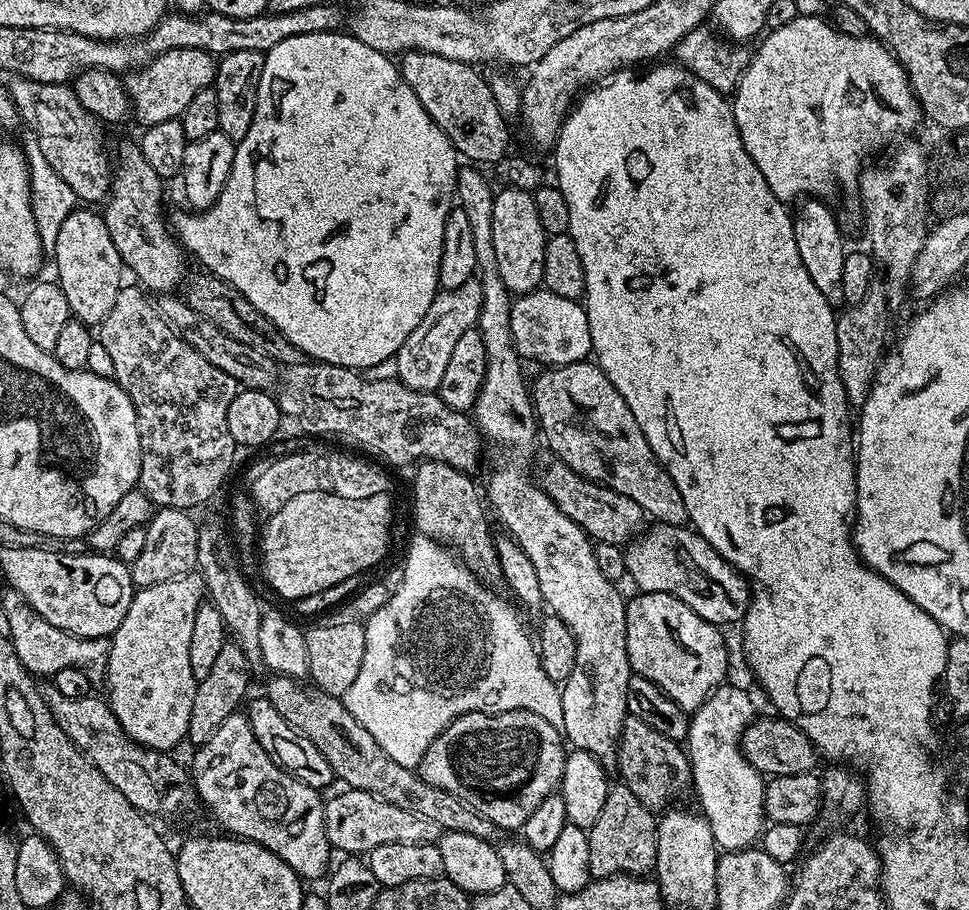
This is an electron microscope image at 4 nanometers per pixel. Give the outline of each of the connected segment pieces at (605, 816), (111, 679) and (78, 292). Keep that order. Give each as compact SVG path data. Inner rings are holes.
M624 783L611 785L594 826L587 829L590 842L590 874L593 878L621 874L648 874L655 869L658 834L657 817L628 790Z
M195 571L158 582L158 586L146 586L133 595L126 618L122 618L118 630L110 637L106 648L108 706L127 736L144 748L171 753L176 750L172 748L185 743L190 726L190 706L194 706L198 683L194 670L190 670L190 633L194 630L194 614L198 614L198 606L205 600L204 578Z
M84 206L77 207L62 222L57 244L50 252L56 255L55 279L62 294L66 294L69 313L83 324L99 326L106 314L110 314L122 287L120 255L110 239L110 230L106 230L103 215Z

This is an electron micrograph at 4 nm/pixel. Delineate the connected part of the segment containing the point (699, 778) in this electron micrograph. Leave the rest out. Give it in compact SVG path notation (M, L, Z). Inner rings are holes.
M725 682L708 695L706 702L691 713L688 722L688 739L686 751L689 766L692 768L692 783L696 796L700 799L699 811L708 820L710 830L716 839L717 849L736 852L739 848L753 847L761 839L766 827L764 814L765 777L744 757L740 750L740 739L746 726L754 719L752 696L744 688Z

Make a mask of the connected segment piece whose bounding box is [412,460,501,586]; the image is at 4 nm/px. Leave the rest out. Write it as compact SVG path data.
M437 460L417 463L414 471L416 473L412 476L412 516L416 519L415 531L451 549L460 563L465 564L481 582L487 581L492 586L499 585L500 563L494 532L488 529L489 513L486 511L481 489L479 492L472 481L473 477Z

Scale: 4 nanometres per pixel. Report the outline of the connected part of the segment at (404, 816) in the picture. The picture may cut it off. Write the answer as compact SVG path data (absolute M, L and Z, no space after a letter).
M357 788L340 790L337 796L327 797L324 804L324 825L328 841L340 854L366 854L374 850L374 846L386 846L386 842L414 842L415 844L431 844L439 841L442 829L438 822L430 822L427 818L418 818L418 814L410 814L410 810L402 810L402 806L394 806L382 798Z

